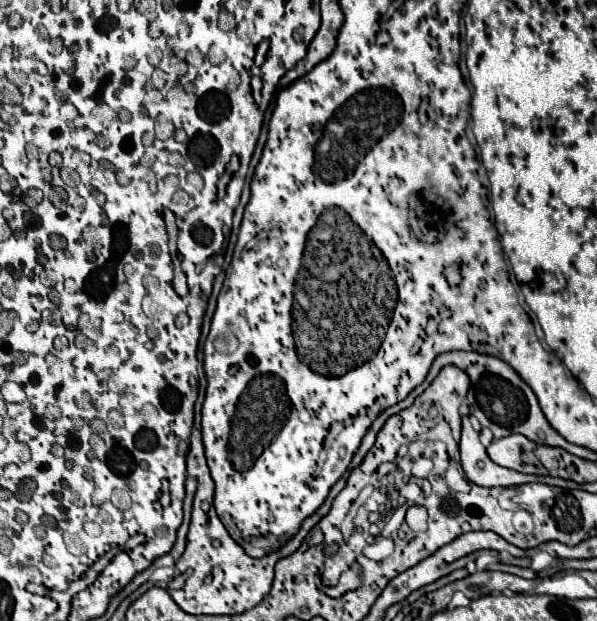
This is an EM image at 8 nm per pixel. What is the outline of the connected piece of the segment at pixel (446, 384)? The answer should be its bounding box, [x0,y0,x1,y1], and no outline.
[416,367,470,442]

